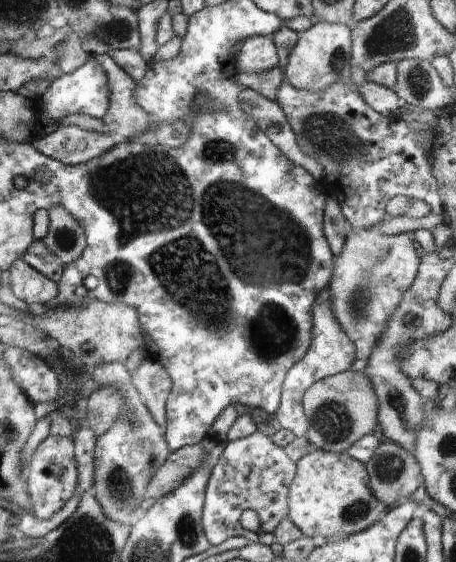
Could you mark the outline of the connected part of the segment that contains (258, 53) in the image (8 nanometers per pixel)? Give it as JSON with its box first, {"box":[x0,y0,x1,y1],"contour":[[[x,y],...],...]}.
{"box":[236,36,279,72],"contour":[[[270,36],[248,37],[241,47],[236,67],[241,72],[258,72],[279,67],[277,48]]]}

